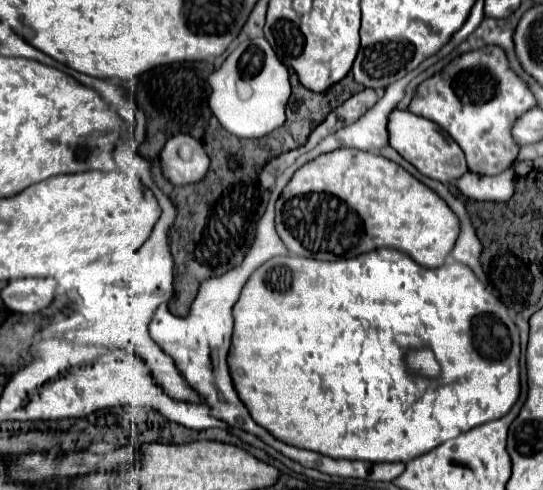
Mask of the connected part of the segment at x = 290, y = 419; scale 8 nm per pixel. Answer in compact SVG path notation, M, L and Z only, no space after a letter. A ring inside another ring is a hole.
M378 249L372 253L358 255L354 259L338 261L316 261L306 257L274 257L262 267L258 267L242 289L238 303L234 305L234 337L228 355L230 373L242 403L248 407L252 419L268 429L276 439L296 445L300 449L310 449L334 459L360 459L360 461L410 461L430 449L442 445L448 439L466 433L482 423L504 417L520 395L520 333L516 323L510 319L508 309L500 299L496 299L474 275L474 271L458 261L448 261L438 269L426 269L418 265L412 257L402 255L396 249ZM430 347L442 367L440 379L434 383L418 375L410 375L404 363L404 353Z

